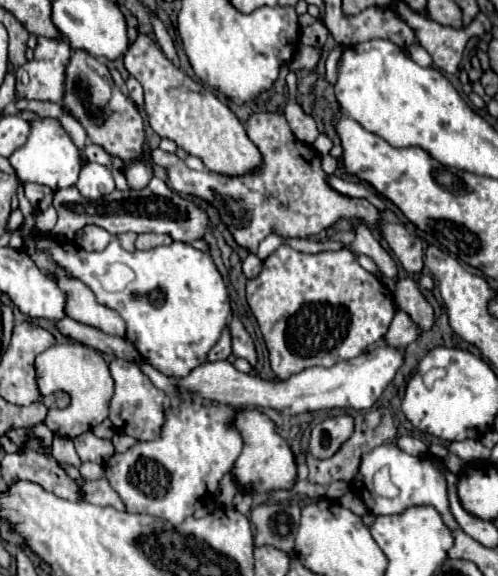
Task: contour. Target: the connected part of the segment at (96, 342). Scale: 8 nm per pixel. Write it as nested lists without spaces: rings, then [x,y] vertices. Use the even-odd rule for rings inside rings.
[[[62,317],[56,321],[56,329],[64,335],[64,337],[70,337],[82,345],[88,345],[100,353],[106,353],[106,355],[114,355],[118,359],[126,359],[126,361],[132,361],[132,359],[140,359],[138,351],[134,351],[134,347],[124,339],[124,337],[112,337],[112,335],[106,335],[90,325],[84,325],[84,323],[78,323],[70,317]]]

